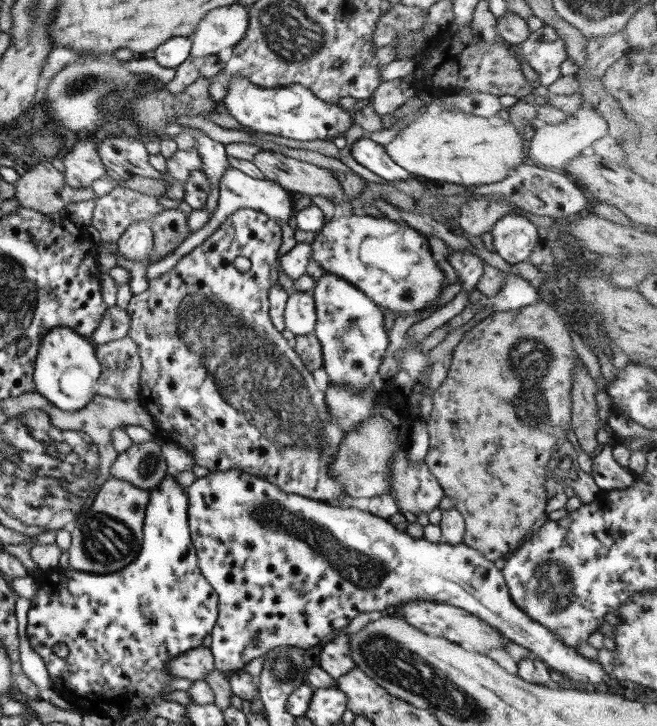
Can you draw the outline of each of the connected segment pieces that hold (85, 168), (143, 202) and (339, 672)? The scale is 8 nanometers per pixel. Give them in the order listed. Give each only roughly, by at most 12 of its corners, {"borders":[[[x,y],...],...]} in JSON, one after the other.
{"borders":[[[96,141],[62,160],[66,184],[86,188],[106,175]],[[114,187],[90,226],[116,243],[130,224],[164,210],[159,197]],[[336,635],[316,658],[333,679],[356,668],[351,635]]]}

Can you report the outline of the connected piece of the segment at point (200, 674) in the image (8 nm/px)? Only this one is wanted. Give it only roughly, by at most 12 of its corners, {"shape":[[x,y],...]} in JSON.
{"shape":[[200,645],[167,662],[175,678],[205,680],[215,669],[210,647]]}

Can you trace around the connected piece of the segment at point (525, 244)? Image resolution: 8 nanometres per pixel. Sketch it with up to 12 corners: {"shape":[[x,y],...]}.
{"shape":[[515,213],[490,231],[510,264],[528,260],[541,229]]}

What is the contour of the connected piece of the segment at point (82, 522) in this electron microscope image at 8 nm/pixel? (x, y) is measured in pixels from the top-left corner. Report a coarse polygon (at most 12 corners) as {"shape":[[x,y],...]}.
{"shape":[[114,477],[71,533],[69,569],[123,570],[139,555],[150,493]]}

